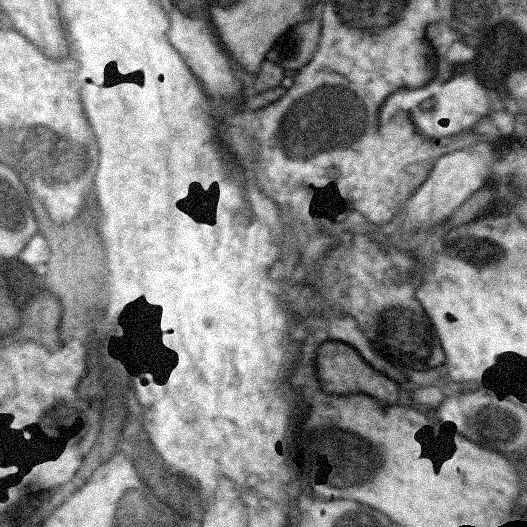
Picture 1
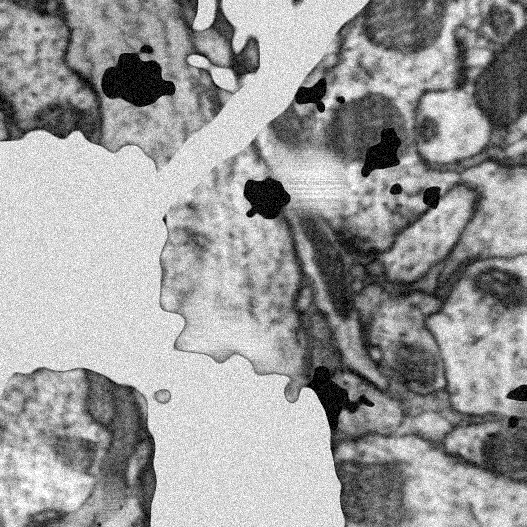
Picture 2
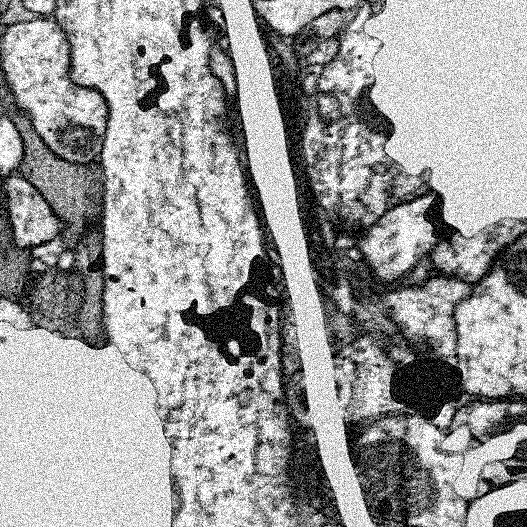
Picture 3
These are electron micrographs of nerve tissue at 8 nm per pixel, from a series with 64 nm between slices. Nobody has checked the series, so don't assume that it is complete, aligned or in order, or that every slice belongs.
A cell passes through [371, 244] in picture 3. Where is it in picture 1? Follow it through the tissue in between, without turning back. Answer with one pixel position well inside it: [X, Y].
[455, 176]

